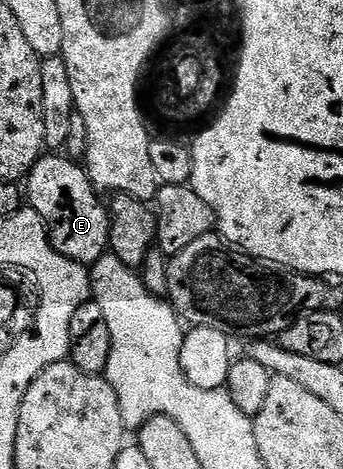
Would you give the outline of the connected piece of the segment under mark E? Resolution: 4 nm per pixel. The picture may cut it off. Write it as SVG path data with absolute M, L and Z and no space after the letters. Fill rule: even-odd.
M65 154L42 155L24 181L24 196L29 207L42 216L50 245L61 256L83 266L92 266L100 257L107 255L110 214L81 163Z

